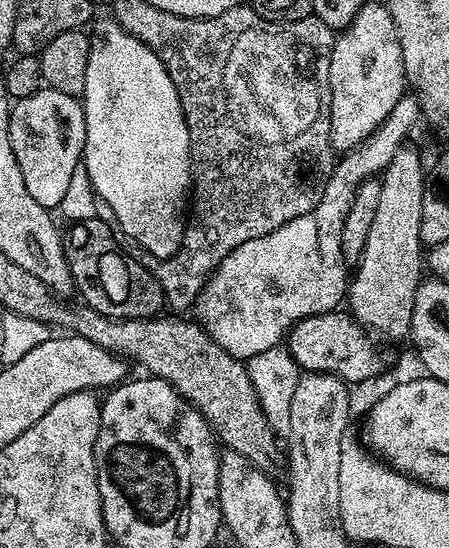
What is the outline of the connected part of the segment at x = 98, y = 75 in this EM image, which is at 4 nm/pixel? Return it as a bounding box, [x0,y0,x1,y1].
[82,16,192,260]

